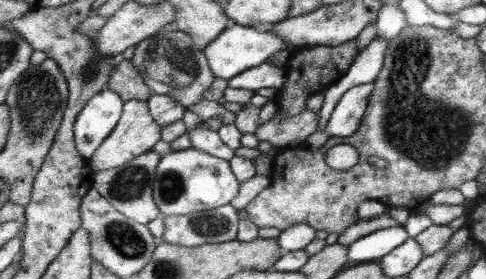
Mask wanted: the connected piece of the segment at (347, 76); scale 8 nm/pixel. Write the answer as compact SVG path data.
M374 38L366 50L356 55L346 73L325 90L323 106L318 115L318 130L324 130L332 110L346 91L361 84L373 83L377 79L377 75L383 69L387 45L385 39Z

